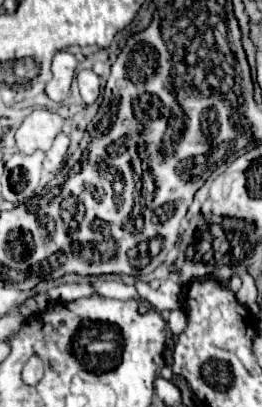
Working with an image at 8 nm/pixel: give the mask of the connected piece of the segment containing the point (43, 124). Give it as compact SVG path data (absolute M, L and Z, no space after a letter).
M35 109L23 125L17 129L17 147L19 151L31 155L35 151L47 151L53 145L53 139L63 129L63 117L49 109Z

